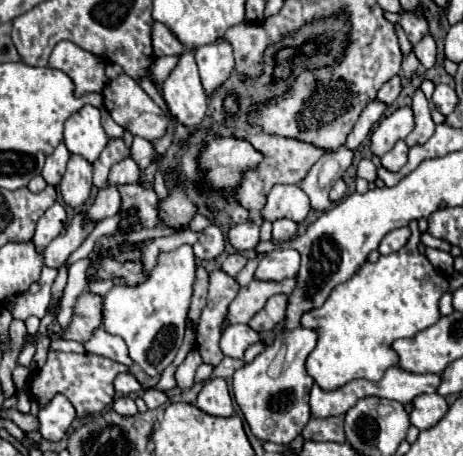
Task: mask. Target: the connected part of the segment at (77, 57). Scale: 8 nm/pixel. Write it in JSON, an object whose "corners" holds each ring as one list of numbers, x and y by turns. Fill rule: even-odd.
{"corners":[[58,42,50,56,50,68,62,70,74,82,74,94,84,96,102,92,108,78,104,74,106,62,96,54,90,54,74,42]]}

